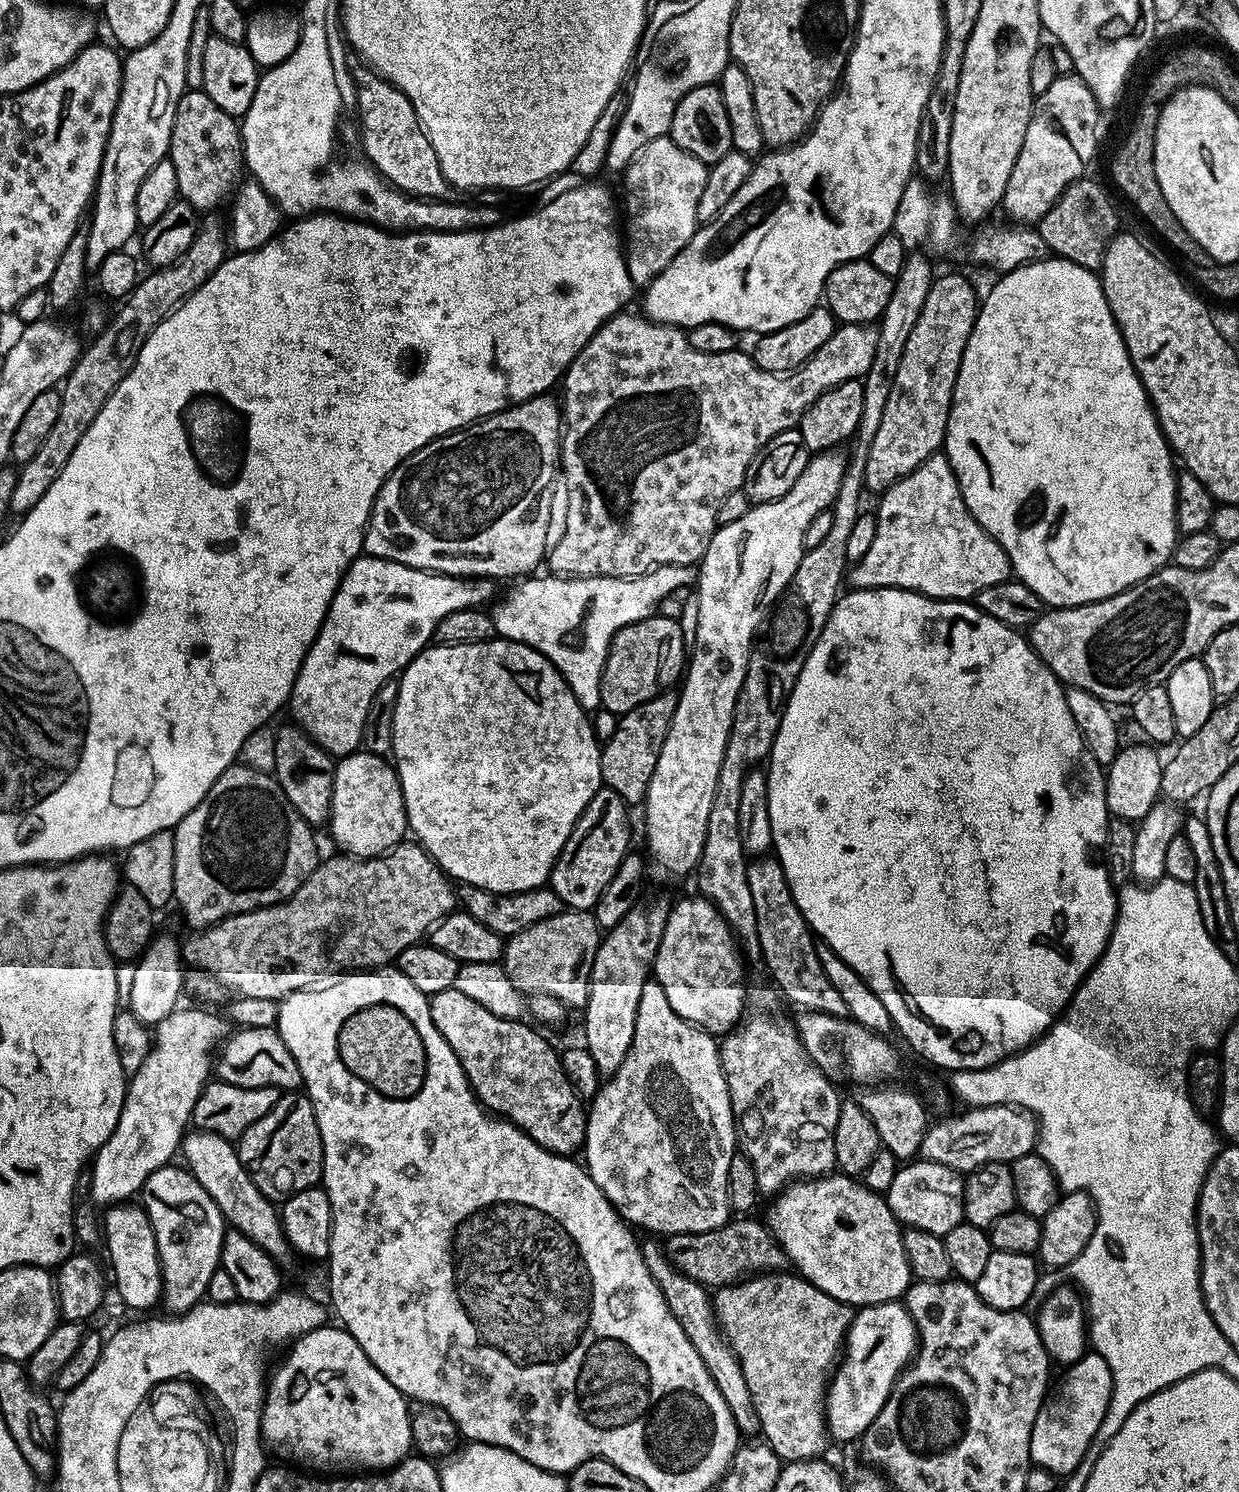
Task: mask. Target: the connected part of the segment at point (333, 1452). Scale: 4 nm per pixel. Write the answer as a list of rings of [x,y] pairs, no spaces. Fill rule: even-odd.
[[[325,1326],[300,1337],[299,1340],[295,1341],[295,1343],[285,1351],[289,1352],[285,1354],[284,1361],[277,1366],[276,1373],[274,1373],[273,1376],[271,1373],[271,1375],[267,1377],[266,1391],[264,1393],[264,1409],[260,1415],[260,1439],[264,1441],[267,1451],[271,1453],[271,1455],[273,1452],[274,1455],[281,1456],[281,1458],[284,1459],[281,1461],[291,1462],[301,1469],[315,1470],[320,1474],[340,1474],[345,1470],[355,1470],[360,1474],[368,1474],[373,1470],[394,1468],[401,1460],[409,1455],[410,1449],[413,1447],[412,1418],[410,1415],[409,1401],[382,1373],[380,1373],[380,1371],[378,1371],[378,1369],[376,1369],[374,1362],[370,1362],[370,1358],[366,1358],[362,1346],[358,1346],[358,1342],[354,1342],[354,1338],[351,1334],[344,1331],[343,1327],[335,1327],[336,1328]]]

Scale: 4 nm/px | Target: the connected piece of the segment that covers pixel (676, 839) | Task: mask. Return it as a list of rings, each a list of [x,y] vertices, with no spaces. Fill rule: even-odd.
[[[829,450],[826,452],[817,452],[811,457],[806,466],[806,470],[802,470],[802,474],[798,474],[798,482],[794,482],[794,486],[790,486],[790,490],[782,498],[771,500],[765,504],[758,504],[749,507],[746,514],[742,514],[742,518],[738,518],[738,522],[730,522],[729,524],[717,527],[716,533],[710,538],[710,546],[706,546],[706,554],[704,559],[698,565],[698,628],[697,637],[694,639],[694,646],[690,651],[690,655],[686,660],[686,671],[682,676],[682,685],[684,689],[679,689],[678,706],[674,710],[674,718],[670,722],[670,730],[664,735],[662,742],[662,750],[658,754],[658,766],[654,766],[654,774],[650,778],[650,786],[648,793],[642,805],[644,811],[644,832],[648,835],[648,852],[650,864],[657,868],[664,876],[684,876],[693,871],[696,865],[700,862],[702,854],[702,846],[706,842],[706,822],[710,819],[710,806],[714,802],[714,794],[718,786],[718,770],[722,766],[722,758],[726,754],[726,746],[728,745],[728,735],[732,729],[732,715],[736,713],[736,699],[742,690],[742,682],[746,678],[746,670],[748,669],[748,655],[752,649],[752,637],[756,634],[756,627],[764,621],[764,617],[768,614],[768,609],[775,604],[781,594],[784,593],[784,587],[790,582],[790,578],[794,578],[794,570],[798,570],[798,562],[802,562],[805,554],[804,535],[806,534],[806,526],[810,526],[810,522],[814,522],[814,518],[818,518],[818,514],[829,511],[836,495],[838,488],[842,486],[842,478],[844,471],[848,465],[845,453],[840,450]]]

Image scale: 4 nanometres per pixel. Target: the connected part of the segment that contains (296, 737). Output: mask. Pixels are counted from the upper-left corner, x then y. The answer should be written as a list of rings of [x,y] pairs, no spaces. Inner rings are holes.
[[[299,726],[280,728],[276,733],[276,770],[275,778],[282,794],[298,810],[298,814],[313,826],[327,825],[332,814],[332,791],[337,761],[328,751],[319,748]]]

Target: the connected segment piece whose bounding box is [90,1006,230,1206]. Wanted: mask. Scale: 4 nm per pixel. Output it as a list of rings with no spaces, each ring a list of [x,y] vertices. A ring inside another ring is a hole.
[[[200,1006],[184,1007],[177,1007],[163,1022],[155,1025],[152,1049],[146,1054],[142,1066],[138,1066],[138,1070],[131,1073],[124,1089],[118,1126],[114,1126],[114,1134],[106,1138],[106,1142],[91,1161],[92,1198],[98,1206],[116,1206],[121,1202],[131,1201],[132,1195],[135,1192],[137,1195],[143,1189],[146,1178],[150,1178],[154,1170],[169,1167],[173,1163],[172,1155],[181,1151],[194,1106],[202,1094],[204,1085],[209,1083],[210,1073],[214,1068],[214,1053],[230,1032],[229,1021],[223,1015],[215,1016],[212,1013],[215,1011],[205,1010]]]

